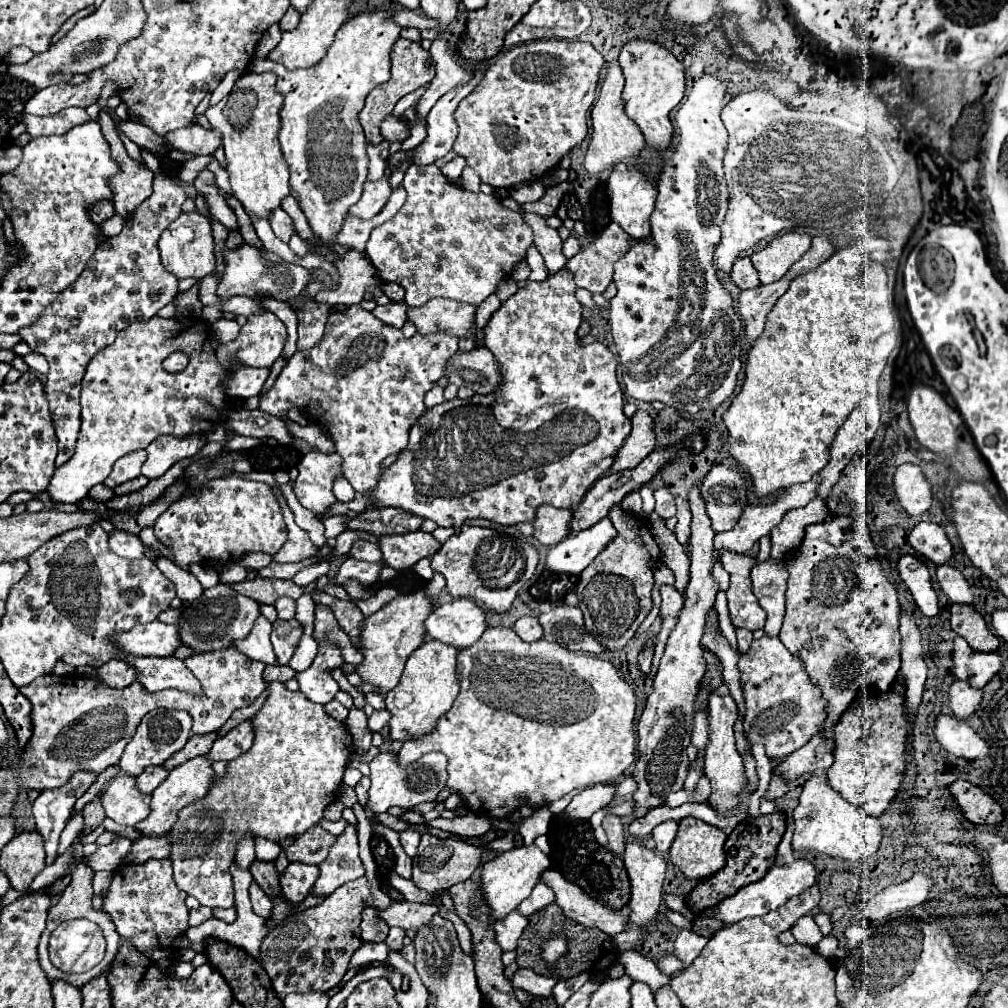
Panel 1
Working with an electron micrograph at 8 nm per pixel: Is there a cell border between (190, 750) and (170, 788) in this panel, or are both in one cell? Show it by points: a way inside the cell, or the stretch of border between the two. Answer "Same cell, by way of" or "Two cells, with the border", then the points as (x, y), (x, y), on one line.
Two cells, with the border (169, 771), (184, 764), (187, 760), (191, 760), (191, 758), (207, 755)

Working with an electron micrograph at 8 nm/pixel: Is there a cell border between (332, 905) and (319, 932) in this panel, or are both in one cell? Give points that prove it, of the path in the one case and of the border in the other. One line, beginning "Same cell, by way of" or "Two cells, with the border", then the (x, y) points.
Same cell, by way of (327, 918)

